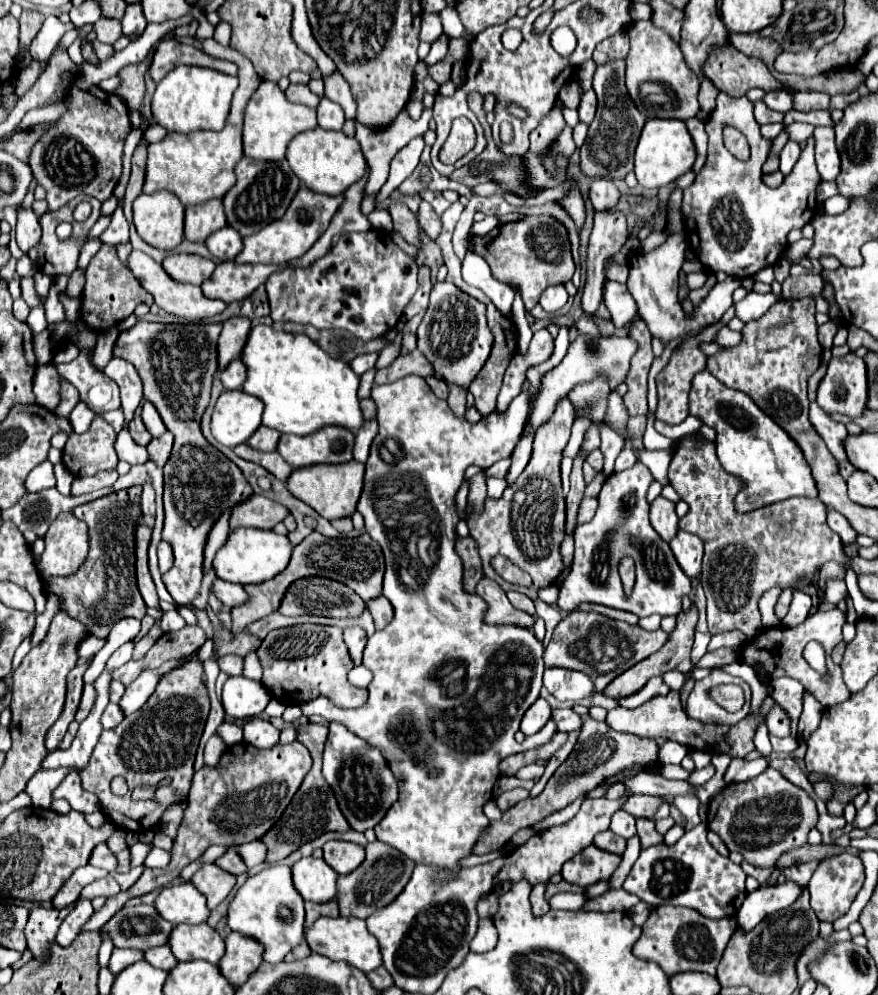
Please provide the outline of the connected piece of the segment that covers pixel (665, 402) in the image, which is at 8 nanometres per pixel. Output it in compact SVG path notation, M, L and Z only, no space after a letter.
M712 324L698 338L684 342L680 346L680 350L672 354L668 366L656 376L656 388L658 388L656 418L658 420L664 420L666 424L680 424L688 416L688 390L690 390L690 384L692 384L692 378L694 378L694 374L698 374L706 368L706 354L698 350L698 344L700 342L712 342L720 328L722 328L722 324Z

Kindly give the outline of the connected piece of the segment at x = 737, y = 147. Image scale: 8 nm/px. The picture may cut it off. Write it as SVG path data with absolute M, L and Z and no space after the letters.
M732 126L724 128L724 146L738 158L738 160L748 160L750 158L750 150L748 150L748 142L746 138Z

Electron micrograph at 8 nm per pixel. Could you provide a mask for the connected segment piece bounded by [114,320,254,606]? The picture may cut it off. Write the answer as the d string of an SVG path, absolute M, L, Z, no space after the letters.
M140 320L134 328L120 332L116 344L114 344L114 356L128 360L136 372L140 374L144 382L144 398L152 402L162 416L166 428L174 434L174 448L170 454L170 460L164 464L164 530L162 538L172 546L174 550L174 568L162 576L166 590L174 598L178 606L190 606L190 602L196 598L200 590L202 580L202 560L204 560L204 546L206 538L216 524L216 520L222 516L224 510L232 510L240 502L248 500L254 490L242 476L240 468L230 462L220 450L210 446L206 438L200 432L200 418L204 414L204 408L210 400L210 386L218 372L218 336L220 336L222 324L152 324L146 320Z

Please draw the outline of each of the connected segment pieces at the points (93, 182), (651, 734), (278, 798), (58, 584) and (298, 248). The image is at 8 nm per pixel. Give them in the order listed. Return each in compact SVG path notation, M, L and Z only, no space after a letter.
M184 16L178 20L169 20L164 23L148 23L144 34L136 42L130 42L122 52L116 52L116 54L112 54L112 58L98 62L98 64L86 62L82 68L78 68L70 62L66 48L62 48L62 44L56 44L52 58L48 60L48 66L44 68L44 72L38 76L38 80L32 84L32 88L18 98L18 102L28 102L34 108L46 106L46 100L54 94L54 88L58 86L60 72L64 72L64 70L74 72L72 88L78 86L78 90L68 90L68 98L70 98L68 112L56 122L56 126L52 130L48 130L40 138L40 142L32 148L32 154L30 154L30 168L32 168L38 184L42 184L46 188L46 200L48 200L50 210L62 208L62 204L70 202L72 198L76 198L80 194L94 196L100 202L106 202L112 196L114 186L120 178L120 170L122 170L122 148L124 148L124 138L128 136L128 130L130 130L130 120L128 120L126 104L116 94L108 96L106 92L102 92L98 88L98 82L102 78L116 76L118 70L128 64L144 62L148 50L168 30L180 25L187 25L193 20L192 16Z
M670 690L666 696L656 696L652 700L648 700L644 706L634 708L634 710L626 710L626 708L612 708L606 714L606 722L608 726L612 726L618 732L626 732L626 734L634 734L640 738L664 738L664 740L674 740L680 742L692 750L708 750L708 752L726 752L730 756L736 758L746 758L748 752L754 750L754 732L756 732L756 724L758 718L744 718L742 722L738 722L736 726L728 726L728 730L704 730L704 726L700 726L698 722L692 722L692 718L688 718L688 714L684 712L682 704L680 704L680 694Z
M238 742L220 756L216 766L202 766L192 780L190 788L190 804L184 810L184 818L178 826L178 834L174 838L172 860L164 870L144 868L144 874L136 880L130 890L118 892L116 896L108 898L106 904L90 916L90 920L82 926L80 932L100 930L108 918L112 918L128 898L136 898L148 894L156 888L168 886L172 880L178 878L180 870L200 858L208 846L224 844L224 846L240 846L252 840L260 840L282 816L286 806L290 804L292 796L300 788L304 776L312 766L310 752L304 744L276 744L272 748L256 748L248 742Z
M132 486L128 490L112 492L104 498L76 506L72 514L88 524L90 550L84 566L76 574L66 578L50 578L48 590L60 598L60 606L70 618L84 622L88 634L106 638L112 626L128 616L138 620L146 614L146 604L138 592L136 584L136 526L140 522L140 494L142 486Z
M300 186L282 218L270 222L260 232L244 238L244 248L234 258L234 262L236 264L286 264L294 258L304 256L312 248L312 244L324 234L324 230L332 220L332 214L338 208L340 208L340 196L316 194L306 186Z

